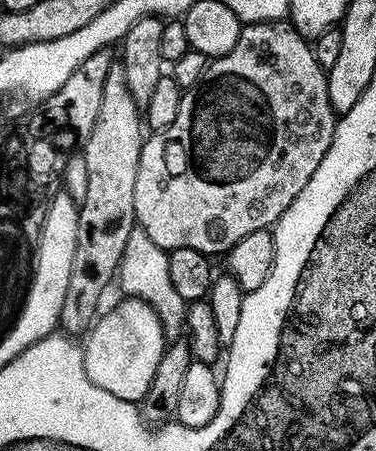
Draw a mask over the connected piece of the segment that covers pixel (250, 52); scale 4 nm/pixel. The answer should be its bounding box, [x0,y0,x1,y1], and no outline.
[133,21,337,256]

